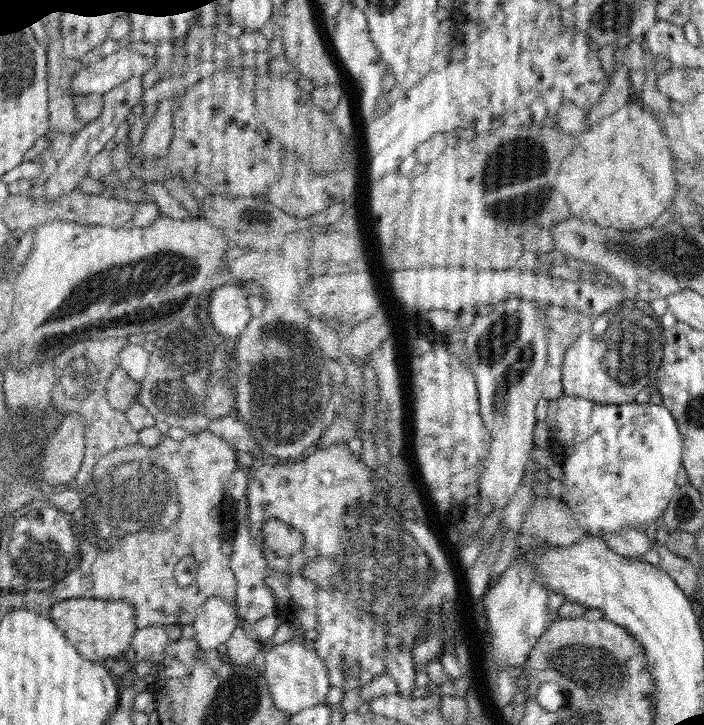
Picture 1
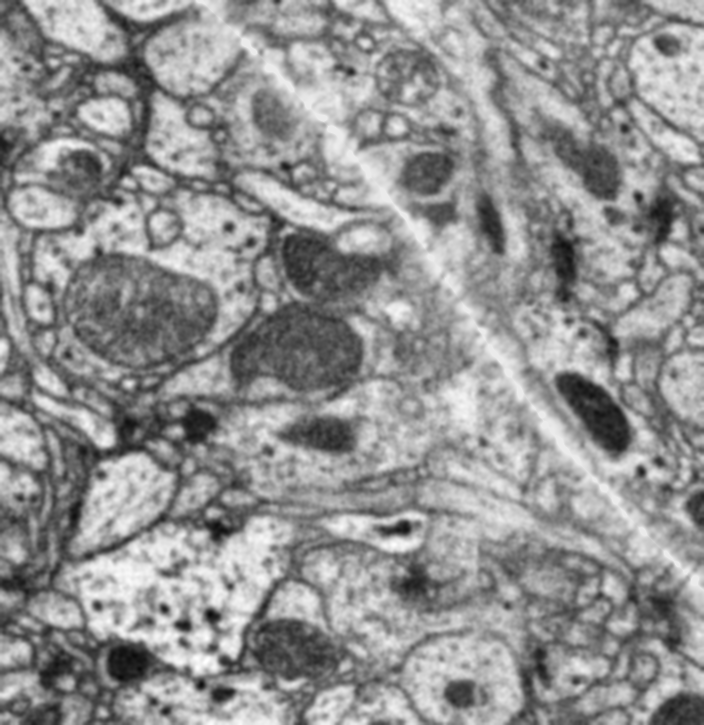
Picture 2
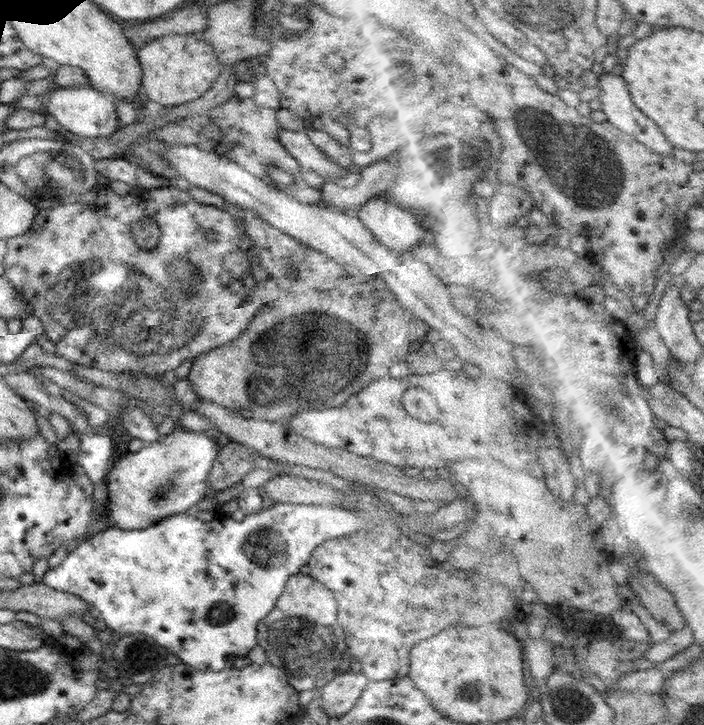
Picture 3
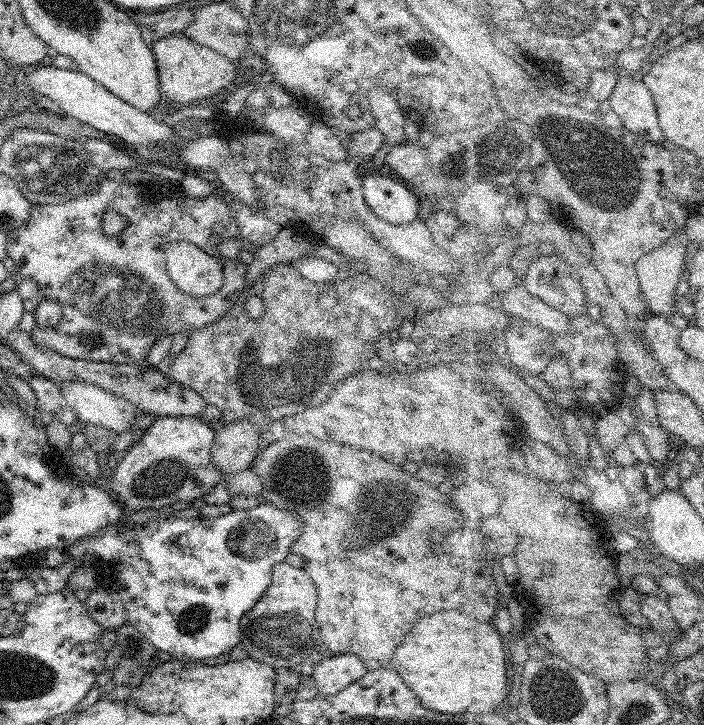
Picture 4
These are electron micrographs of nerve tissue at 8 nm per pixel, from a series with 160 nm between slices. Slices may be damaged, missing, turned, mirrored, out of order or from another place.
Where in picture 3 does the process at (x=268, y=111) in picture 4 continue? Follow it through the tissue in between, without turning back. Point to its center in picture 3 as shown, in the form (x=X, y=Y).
(x=298, y=143)

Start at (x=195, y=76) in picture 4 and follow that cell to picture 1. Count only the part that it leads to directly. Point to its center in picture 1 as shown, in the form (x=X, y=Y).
(x=101, y=628)

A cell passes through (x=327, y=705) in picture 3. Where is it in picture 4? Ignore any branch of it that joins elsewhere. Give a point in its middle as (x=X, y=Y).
(x=333, y=674)

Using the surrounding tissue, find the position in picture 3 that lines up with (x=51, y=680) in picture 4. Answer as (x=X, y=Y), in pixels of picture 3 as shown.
(x=67, y=684)

